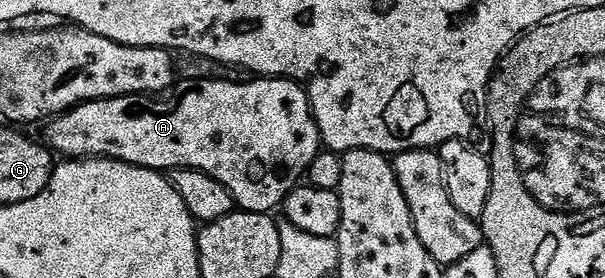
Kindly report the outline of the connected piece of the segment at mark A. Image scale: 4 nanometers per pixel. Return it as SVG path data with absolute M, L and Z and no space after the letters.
M259 76L255 82L227 82L217 78L203 78L200 82L180 81L170 92L162 96L148 96L145 94L130 94L124 98L101 98L98 102L84 102L75 107L74 110L68 110L54 123L55 131L52 132L51 138L55 141L54 149L60 150L63 156L71 160L80 158L115 158L118 162L127 162L131 166L144 166L150 170L160 172L170 172L172 170L196 170L205 172L213 176L233 196L236 207L241 210L248 210L254 214L271 214L278 211L287 198L290 190L295 189L304 181L309 167L313 160L321 153L321 139L319 129L315 123L315 117L311 111L311 102L307 98L307 91L297 82L292 82L289 78L273 78L270 76Z

